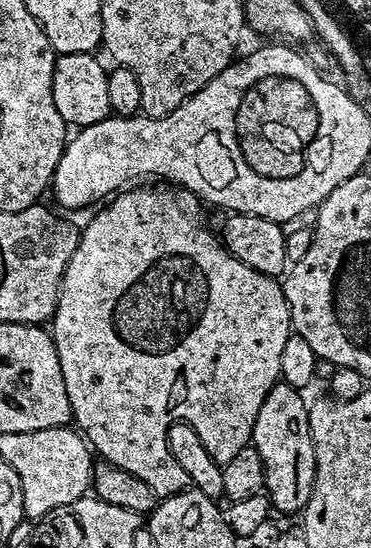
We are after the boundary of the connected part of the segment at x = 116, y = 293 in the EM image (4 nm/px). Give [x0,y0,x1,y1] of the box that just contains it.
[51,187,291,498]

